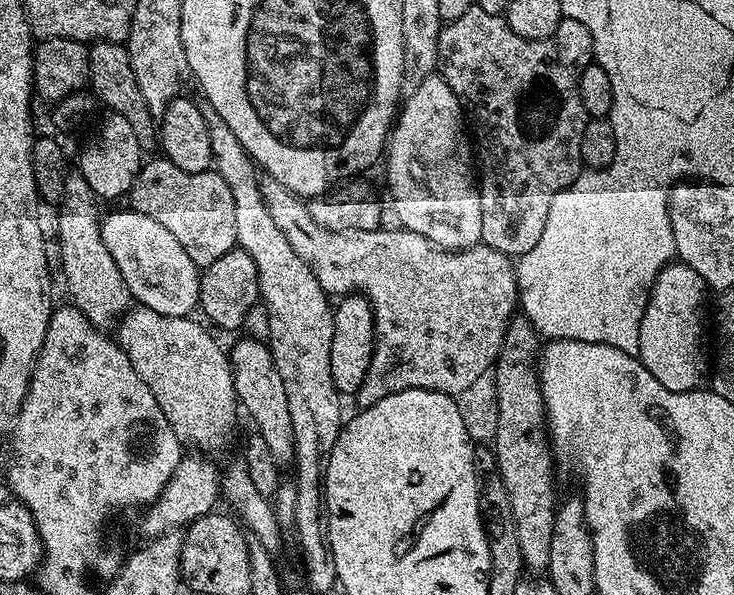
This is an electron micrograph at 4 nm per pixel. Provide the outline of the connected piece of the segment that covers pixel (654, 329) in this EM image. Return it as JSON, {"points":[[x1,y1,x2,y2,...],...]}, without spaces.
{"points":[[679,262,664,265,664,271,648,295,646,314,642,314,638,334,638,358,666,390,692,392,709,379,708,344,704,341,704,307,708,304,708,295,710,289,702,274]]}

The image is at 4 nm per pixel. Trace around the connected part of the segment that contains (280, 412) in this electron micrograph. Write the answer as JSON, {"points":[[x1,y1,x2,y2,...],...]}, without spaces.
{"points":[[241,339,230,348,232,377,239,407,248,411,249,418,256,423,255,435,266,441,277,464,291,465,296,458,294,422,290,422,290,402,286,402,286,386,282,382,282,374,278,374,272,350,263,339]]}

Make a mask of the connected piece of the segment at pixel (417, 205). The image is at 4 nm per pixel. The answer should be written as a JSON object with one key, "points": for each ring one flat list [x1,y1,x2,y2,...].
{"points":[[433,74,426,78,418,90,414,90,414,94,410,94,403,101,402,107,399,109,398,115,394,121,394,127,389,135,386,145,386,160,388,156,388,188,392,191,390,204,397,208,399,217,402,218,404,228,414,234,422,234,422,238,426,238,432,244,437,244,440,248,449,250,459,250,461,248,473,248,475,244,481,243,480,235,482,234,482,202,480,201,480,189,478,187,477,177,474,175,474,148,464,137,466,133,466,121,464,111,460,108,458,98,454,94,454,90,450,90,450,86,445,82,443,76]]}

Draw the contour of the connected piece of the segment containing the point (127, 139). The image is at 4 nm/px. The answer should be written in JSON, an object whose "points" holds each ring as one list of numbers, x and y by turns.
{"points":[[111,110,103,113,105,116,96,124,96,129,92,132,92,137,84,144,84,149,80,152,80,165,78,171,82,178,94,190,94,194,101,201,116,200,127,197,132,189,134,178,138,175,142,167,142,150,138,146,138,138,134,135,134,130,122,114]]}

